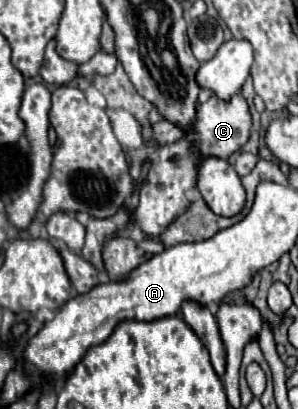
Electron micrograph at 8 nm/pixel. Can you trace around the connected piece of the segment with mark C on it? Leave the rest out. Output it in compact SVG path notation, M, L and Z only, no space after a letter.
M240 95L232 97L230 103L224 103L218 97L210 97L206 103L198 105L196 119L188 133L174 143L164 143L158 147L158 161L152 163L140 189L140 203L136 207L138 227L150 237L158 237L160 233L164 233L164 229L172 225L178 219L178 215L182 215L190 207L186 193L196 189L200 163L206 157L228 159L232 153L240 151L248 137L250 111L248 103Z

